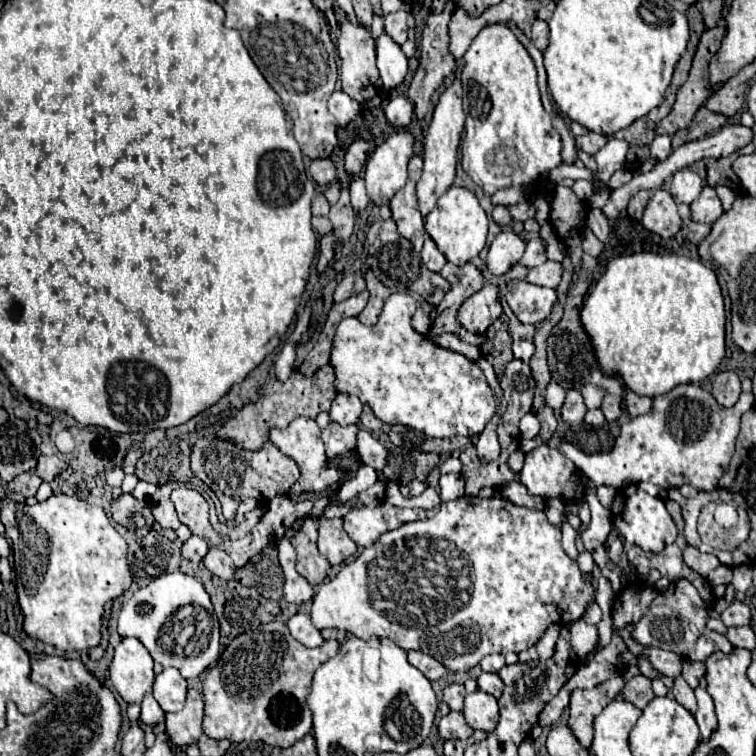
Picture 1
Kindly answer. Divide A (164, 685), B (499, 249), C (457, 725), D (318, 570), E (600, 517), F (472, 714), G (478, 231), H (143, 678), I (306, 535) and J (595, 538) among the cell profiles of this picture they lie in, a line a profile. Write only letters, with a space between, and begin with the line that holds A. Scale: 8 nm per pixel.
A
B
C
D I
E J
F
G
H

